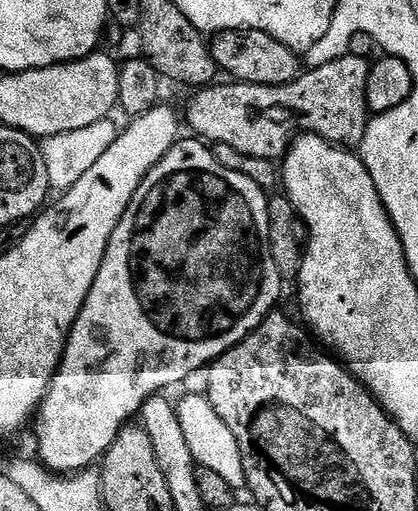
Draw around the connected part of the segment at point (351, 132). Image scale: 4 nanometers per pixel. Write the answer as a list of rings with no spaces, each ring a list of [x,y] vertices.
[[[346,54],[338,60],[324,65],[322,68],[308,69],[293,80],[292,83],[282,84],[280,87],[272,87],[270,84],[250,84],[235,81],[225,81],[226,83],[206,87],[195,92],[196,95],[188,103],[188,119],[186,115],[186,123],[192,126],[191,134],[199,137],[201,140],[207,141],[209,144],[221,143],[222,145],[230,145],[233,149],[238,149],[238,153],[246,153],[250,157],[262,157],[263,159],[270,159],[273,161],[283,160],[284,156],[288,154],[288,148],[292,146],[293,139],[301,133],[310,135],[317,135],[322,137],[328,143],[334,143],[337,147],[345,149],[359,148],[360,143],[366,137],[366,129],[368,128],[368,120],[370,112],[368,109],[368,102],[366,101],[366,83],[370,81],[370,69],[372,63],[368,59],[362,57],[354,57],[353,55]]]

